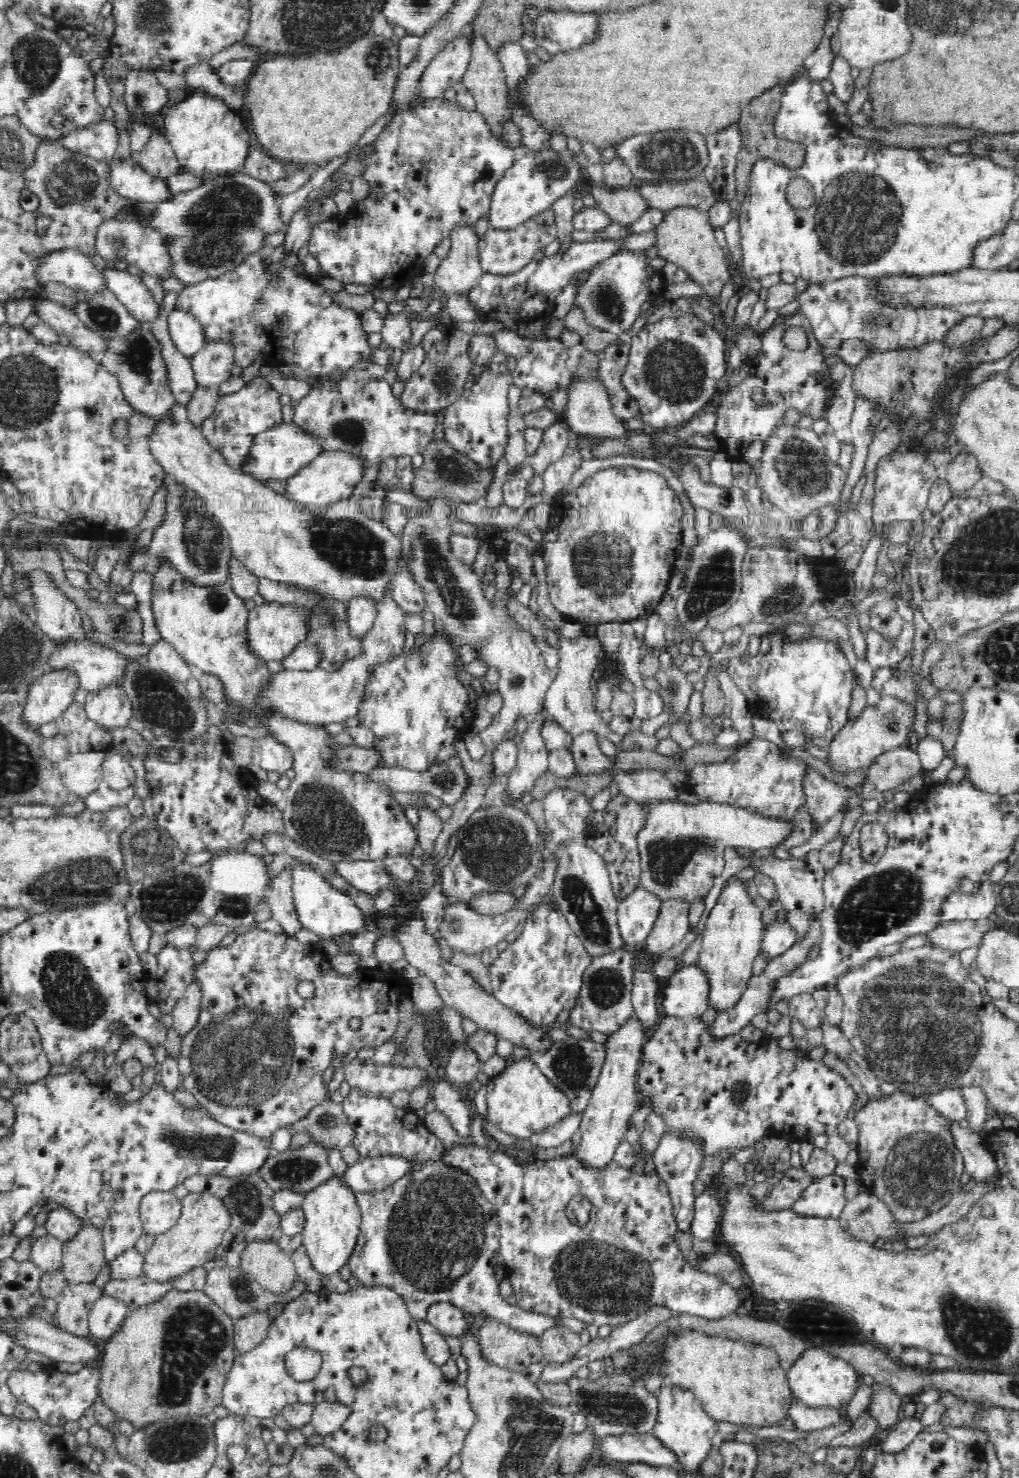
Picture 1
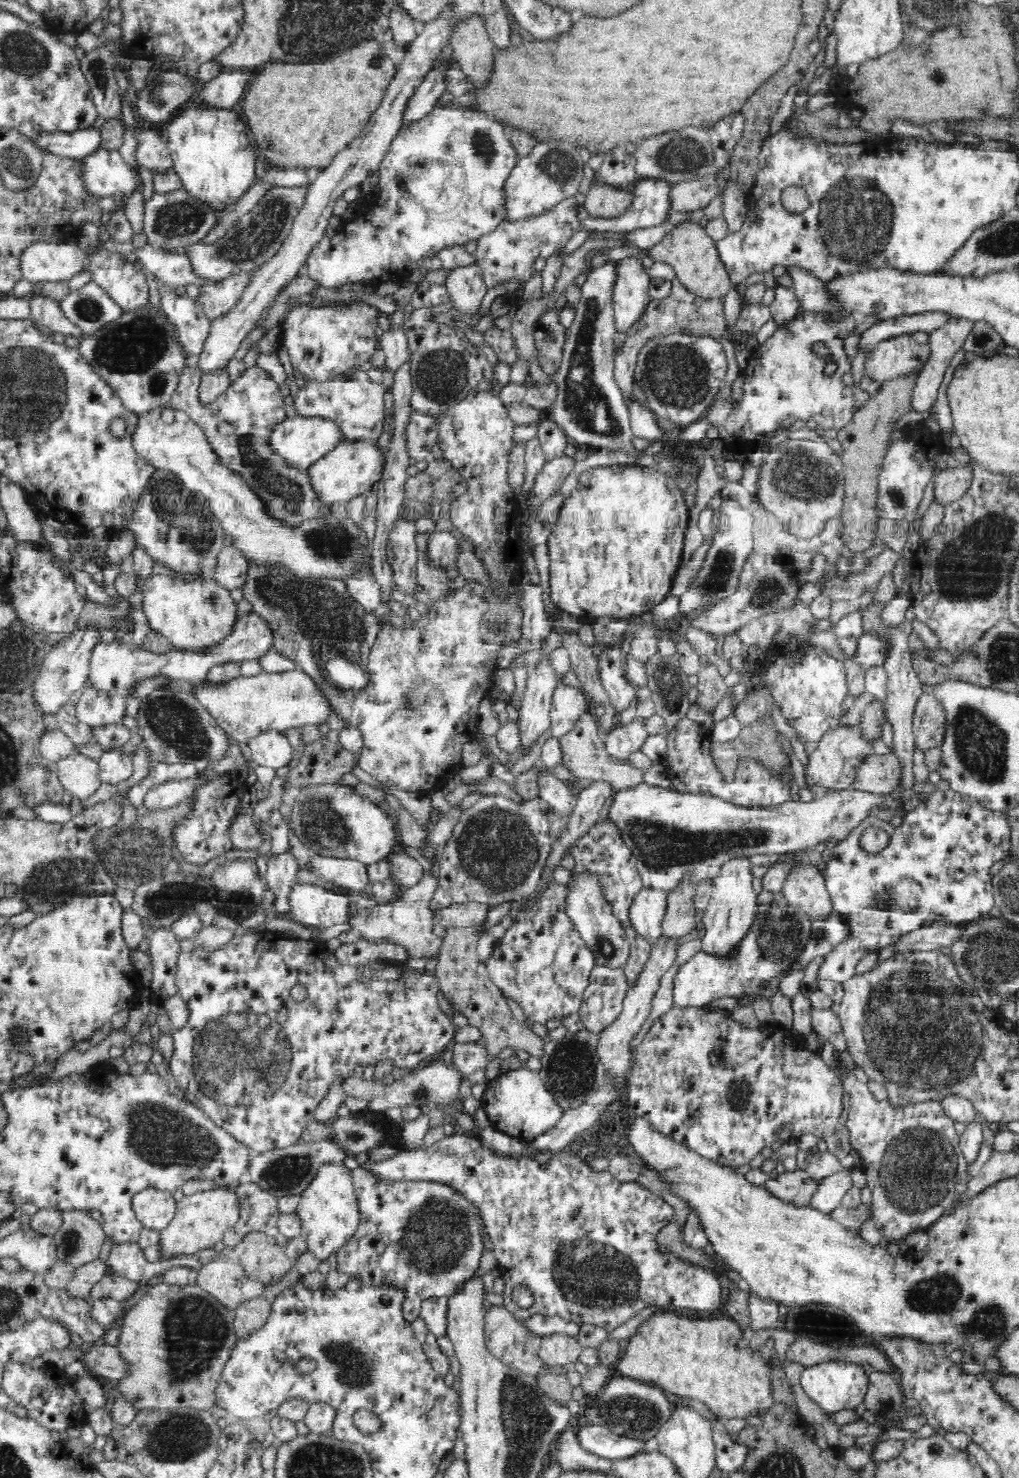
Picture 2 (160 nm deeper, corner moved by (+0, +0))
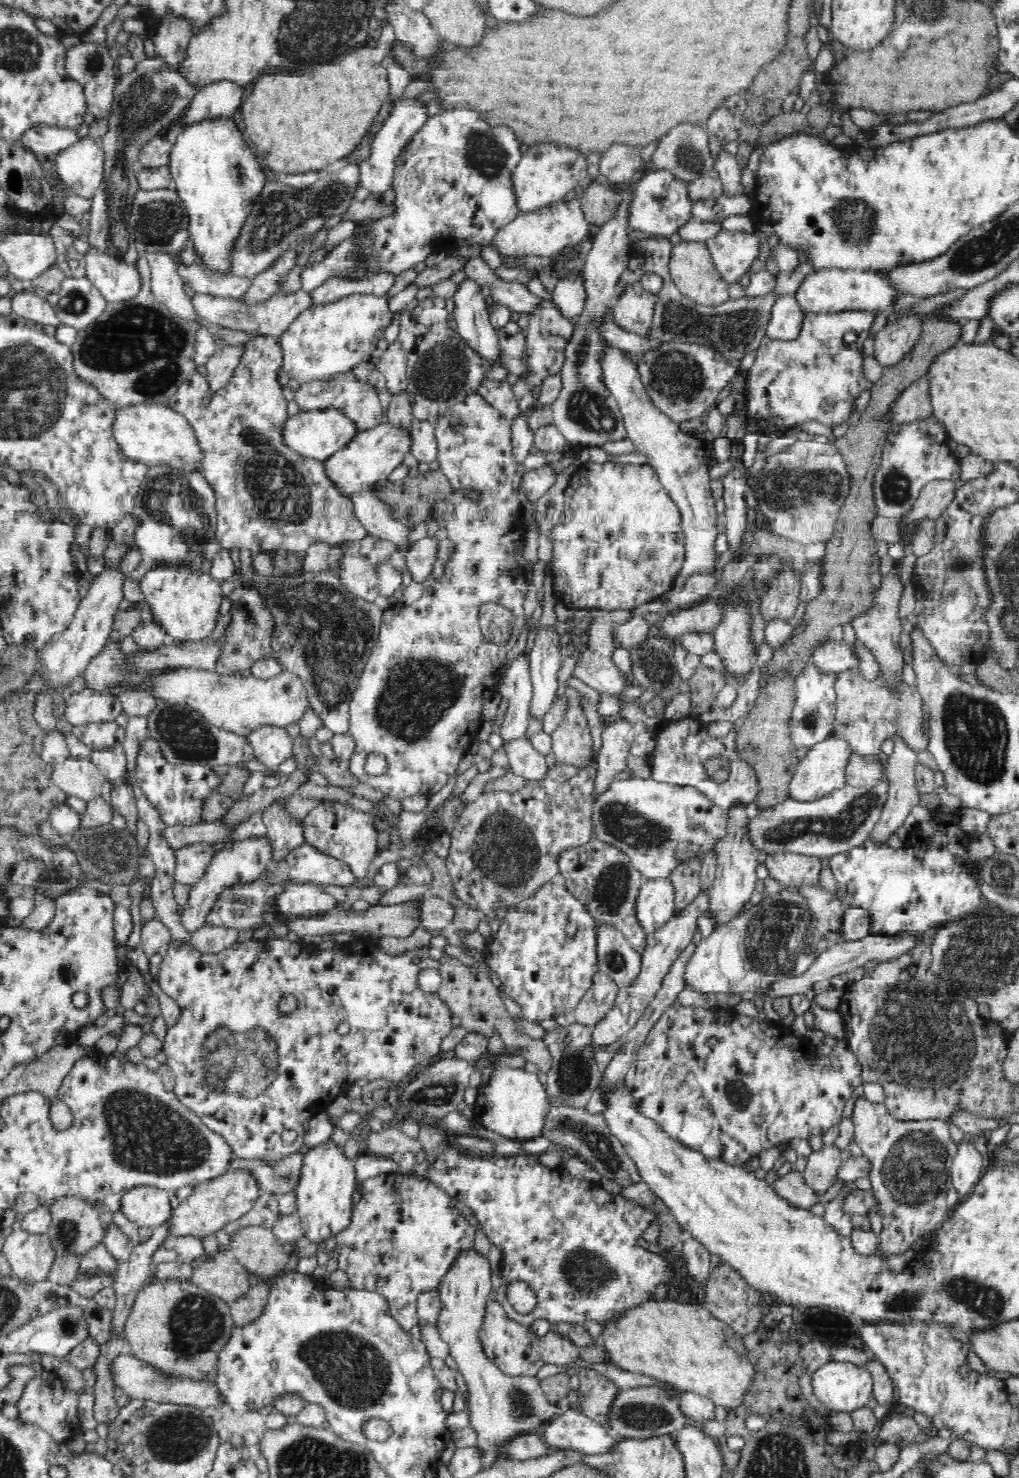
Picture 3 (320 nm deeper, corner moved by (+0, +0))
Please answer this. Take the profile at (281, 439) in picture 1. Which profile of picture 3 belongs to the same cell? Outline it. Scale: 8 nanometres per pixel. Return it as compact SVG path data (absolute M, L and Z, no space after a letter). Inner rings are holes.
M338 411L299 412L290 416L282 430L282 443L292 452L306 459L325 461L329 456L344 448L356 436L356 428Z

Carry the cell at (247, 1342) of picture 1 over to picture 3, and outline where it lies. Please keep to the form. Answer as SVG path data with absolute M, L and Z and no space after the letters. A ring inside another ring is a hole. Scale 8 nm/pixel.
M255 1282L251 1290L231 1303L231 1318L235 1328L243 1328L255 1322L268 1304L269 1287L265 1282Z

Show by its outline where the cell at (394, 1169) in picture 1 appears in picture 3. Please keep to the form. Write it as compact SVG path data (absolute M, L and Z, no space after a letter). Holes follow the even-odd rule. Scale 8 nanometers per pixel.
M456 1144L450 1145L448 1148L441 1146L436 1159L432 1162L432 1166L424 1166L423 1178L435 1184L438 1188L445 1190L453 1199L460 1200L462 1204L472 1208L473 1214L478 1220L481 1231L488 1237L492 1246L496 1246L500 1252L502 1252L502 1258L500 1263L500 1270L502 1274L502 1284L500 1286L499 1303L504 1307L504 1311L507 1316L518 1322L520 1325L530 1326L534 1320L546 1320L550 1325L554 1323L566 1322L571 1324L583 1325L588 1320L594 1320L599 1325L606 1325L614 1323L617 1318L622 1317L626 1312L632 1311L640 1304L647 1303L654 1290L658 1286L672 1286L676 1288L680 1294L686 1294L692 1290L692 1278L690 1276L684 1276L684 1274L678 1274L674 1270L673 1262L669 1258L662 1258L658 1256L656 1252L650 1252L648 1248L644 1246L638 1246L638 1240L644 1236L644 1232L648 1230L648 1226L652 1222L656 1221L656 1214L652 1208L646 1208L646 1206L640 1206L626 1198L624 1194L612 1194L612 1192L606 1192L599 1182L592 1181L592 1184L588 1180L578 1180L574 1178L570 1172L564 1171L561 1167L556 1169L548 1169L542 1165L535 1155L513 1155L513 1156L496 1156L482 1155L480 1153L469 1153L460 1150ZM512 1281L522 1281L528 1283L537 1296L537 1308L530 1314L521 1314L507 1301L504 1295L504 1288Z

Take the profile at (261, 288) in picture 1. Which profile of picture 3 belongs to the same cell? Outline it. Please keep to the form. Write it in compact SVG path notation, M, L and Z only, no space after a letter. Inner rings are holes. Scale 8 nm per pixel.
M350 293L337 301L330 301L325 305L314 304L301 312L291 322L288 331L279 337L278 344L283 355L282 369L288 373L290 379L300 384L313 381L328 381L335 375L352 371L356 366L372 362L372 353L381 330L391 323L392 313L388 309L388 299L368 293Z

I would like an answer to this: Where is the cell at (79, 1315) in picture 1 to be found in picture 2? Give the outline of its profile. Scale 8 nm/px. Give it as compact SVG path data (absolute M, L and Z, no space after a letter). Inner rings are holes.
M101 1259L76 1268L72 1280L65 1286L66 1294L72 1299L91 1301L90 1290L109 1272L110 1267Z

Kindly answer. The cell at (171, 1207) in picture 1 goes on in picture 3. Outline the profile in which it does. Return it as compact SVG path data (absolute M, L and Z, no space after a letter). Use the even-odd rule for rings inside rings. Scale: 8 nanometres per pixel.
M143 1186L124 1194L122 1212L141 1227L163 1226L173 1214L170 1192L158 1187Z

